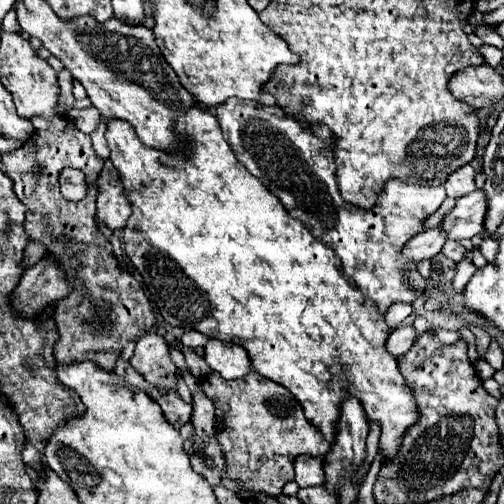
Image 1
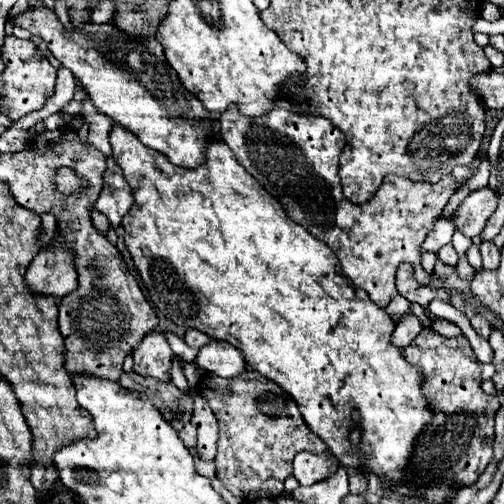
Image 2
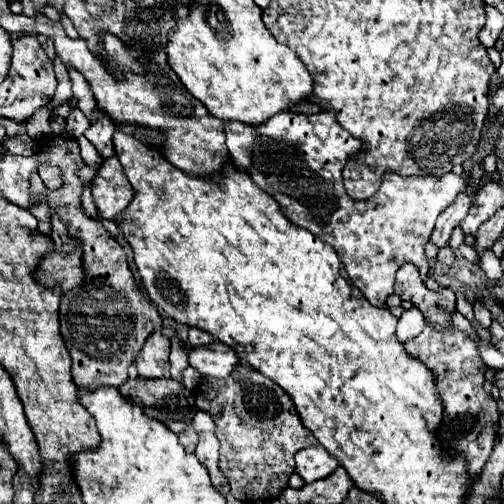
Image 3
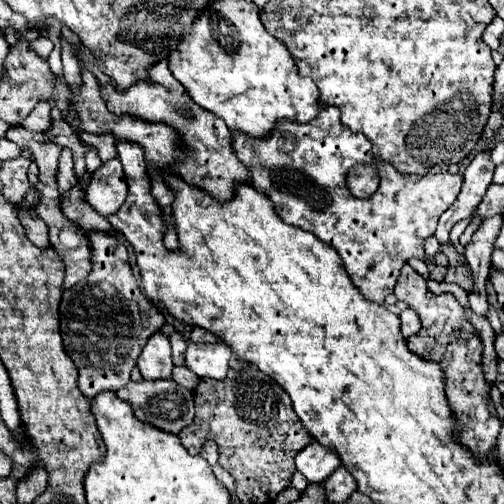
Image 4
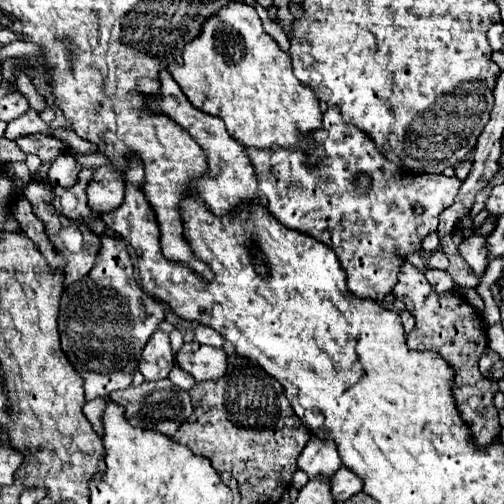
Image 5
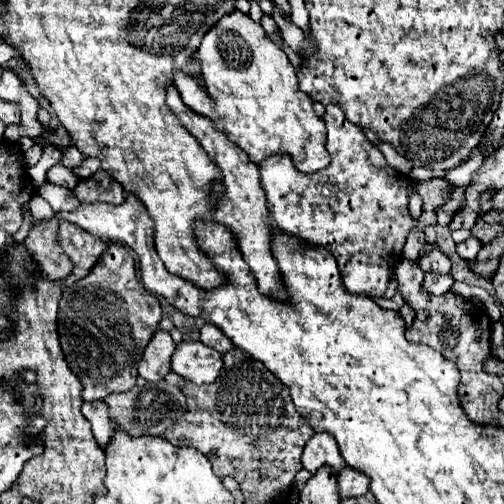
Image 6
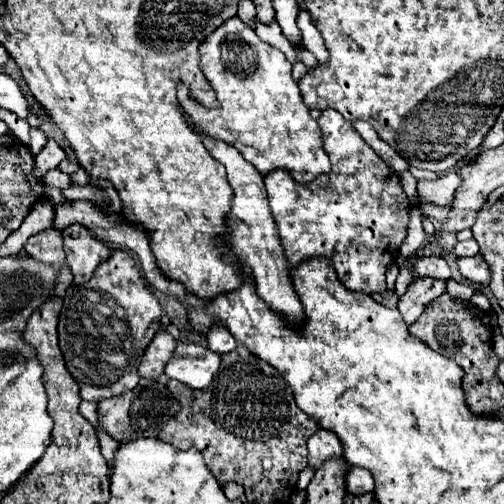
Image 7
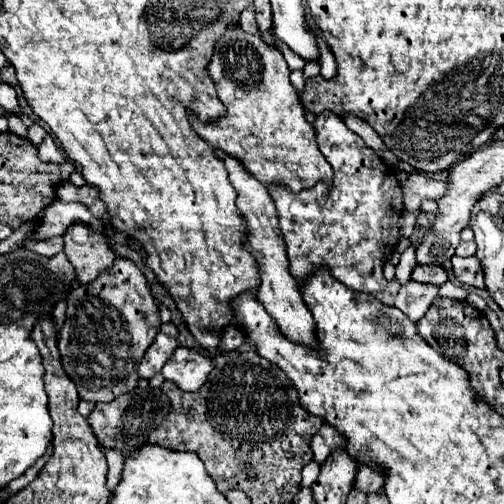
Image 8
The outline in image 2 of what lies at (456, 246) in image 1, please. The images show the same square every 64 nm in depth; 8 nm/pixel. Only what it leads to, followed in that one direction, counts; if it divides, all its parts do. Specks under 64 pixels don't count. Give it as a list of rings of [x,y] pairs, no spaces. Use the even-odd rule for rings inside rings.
[[[446,244],[446,246],[438,252],[438,258],[440,258],[442,262],[450,264],[450,266],[456,266],[456,264],[458,264],[458,254],[456,254],[456,250],[454,250],[452,244]]]

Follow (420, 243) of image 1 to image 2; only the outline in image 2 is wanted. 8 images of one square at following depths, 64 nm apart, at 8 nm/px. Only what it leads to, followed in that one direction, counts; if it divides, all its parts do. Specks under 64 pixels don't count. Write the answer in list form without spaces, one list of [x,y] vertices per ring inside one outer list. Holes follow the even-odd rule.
[[[450,218],[448,220],[438,220],[434,224],[432,232],[428,232],[428,236],[426,236],[426,240],[424,240],[424,244],[422,244],[420,250],[422,252],[434,252],[434,254],[438,254],[438,250],[452,240],[452,234],[454,234],[452,220]]]

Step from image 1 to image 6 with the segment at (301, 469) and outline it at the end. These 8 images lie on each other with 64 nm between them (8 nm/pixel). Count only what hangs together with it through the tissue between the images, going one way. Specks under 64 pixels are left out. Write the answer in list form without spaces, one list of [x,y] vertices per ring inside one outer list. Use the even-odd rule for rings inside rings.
[[[314,434],[308,444],[304,446],[304,454],[302,454],[302,468],[306,468],[310,474],[316,474],[318,468],[328,466],[334,474],[340,472],[340,468],[344,468],[344,460],[338,452],[338,444],[332,436],[328,434]]]

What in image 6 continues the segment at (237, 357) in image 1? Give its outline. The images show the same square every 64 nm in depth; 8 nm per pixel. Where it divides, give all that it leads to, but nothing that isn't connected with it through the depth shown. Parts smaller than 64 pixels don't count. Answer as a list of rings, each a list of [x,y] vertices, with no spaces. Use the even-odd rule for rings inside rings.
[[[180,342],[172,356],[172,372],[194,384],[214,382],[222,366],[222,354],[202,342]]]

